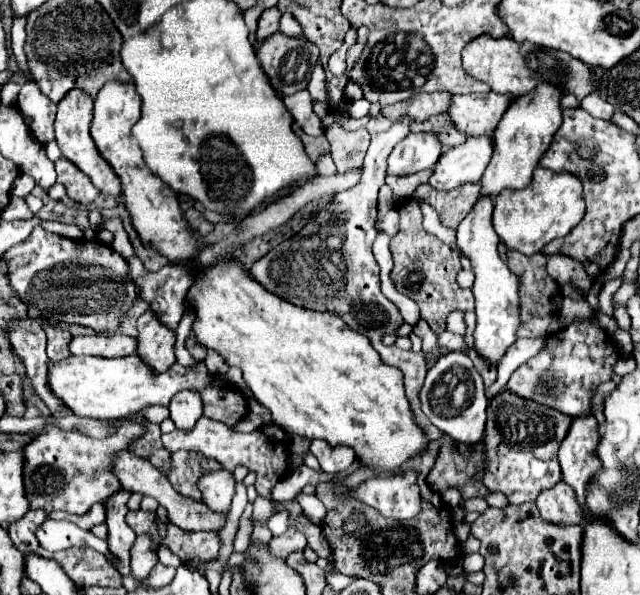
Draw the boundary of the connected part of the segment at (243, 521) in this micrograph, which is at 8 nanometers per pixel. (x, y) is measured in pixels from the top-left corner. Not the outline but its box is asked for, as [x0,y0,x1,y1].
[234,504,252,552]

